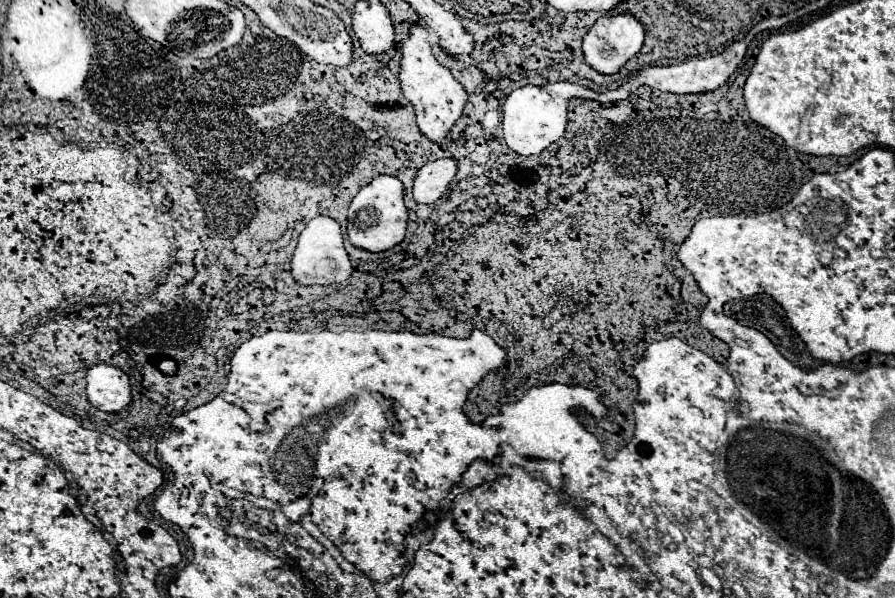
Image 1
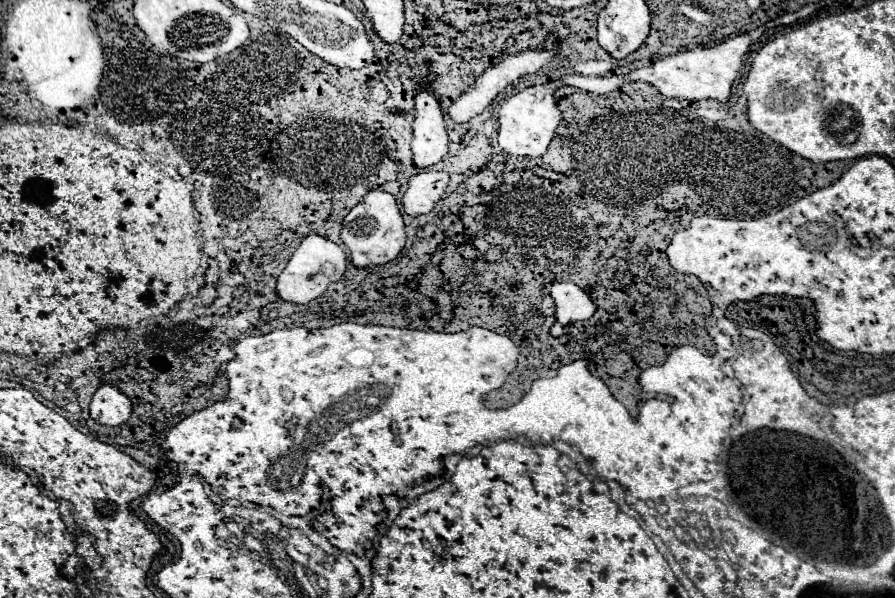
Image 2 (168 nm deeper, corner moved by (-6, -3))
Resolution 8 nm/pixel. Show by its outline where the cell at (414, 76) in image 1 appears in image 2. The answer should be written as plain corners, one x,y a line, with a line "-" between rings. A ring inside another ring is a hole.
418,90
414,110
416,110
416,118
412,124
414,138
410,148
416,168
426,170
440,162
448,152
448,134
436,96

